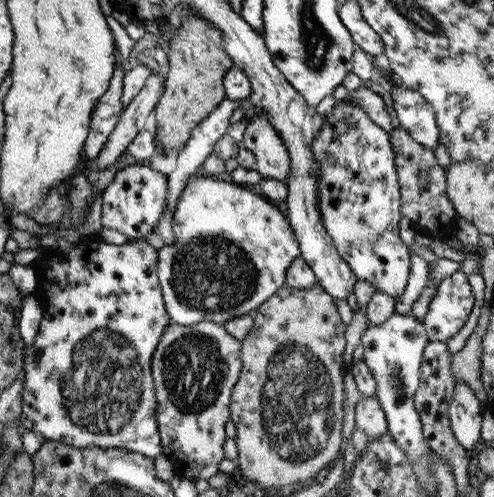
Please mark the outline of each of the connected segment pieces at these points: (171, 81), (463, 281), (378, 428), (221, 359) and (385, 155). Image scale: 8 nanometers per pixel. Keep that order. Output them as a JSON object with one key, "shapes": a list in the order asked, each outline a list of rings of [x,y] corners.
{"shapes":[[[[191,8],[181,14],[181,23],[176,34],[167,41],[164,92],[158,98],[155,109],[156,152],[167,159],[175,150],[184,148],[190,138],[191,129],[199,125],[225,97],[222,86],[223,76],[232,66],[232,60],[223,50],[219,30]]],[[[461,270],[445,277],[437,285],[422,323],[429,341],[449,340],[468,319],[474,300],[471,278]]],[[[375,396],[358,400],[354,408],[354,422],[357,429],[363,430],[371,438],[379,438],[388,430],[384,412]]],[[[201,321],[189,326],[169,322],[151,358],[151,376],[155,392],[155,420],[162,455],[172,463],[174,476],[189,481],[208,480],[223,460],[223,425],[230,420],[229,401],[233,385],[241,372],[241,341],[233,338],[222,323]]],[[[348,97],[337,101],[330,112],[321,118],[321,126],[317,129],[314,142],[310,143],[312,158],[319,166],[319,173],[315,173],[319,219],[333,241],[337,254],[347,263],[356,279],[369,282],[381,294],[397,300],[406,286],[412,254],[409,246],[397,236],[401,218],[400,194],[388,134],[375,125],[361,106]]]]}

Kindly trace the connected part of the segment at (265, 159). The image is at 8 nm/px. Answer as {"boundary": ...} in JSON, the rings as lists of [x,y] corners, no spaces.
{"boundary":[[[258,112],[244,128],[240,146],[253,154],[255,170],[261,177],[282,181],[289,173],[289,156],[277,131],[267,119]]]}

